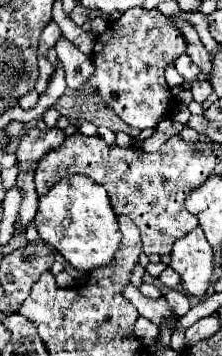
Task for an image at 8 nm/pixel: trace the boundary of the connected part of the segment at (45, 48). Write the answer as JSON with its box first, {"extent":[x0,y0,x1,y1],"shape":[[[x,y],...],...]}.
{"extent":[39,22,61,56],"shape":[[[49,22],[45,26],[45,30],[41,34],[41,40],[39,40],[39,54],[41,56],[47,56],[49,54],[49,48],[53,48],[53,44],[59,38],[59,34],[61,34],[61,30],[59,30],[59,26],[55,22]]]}

